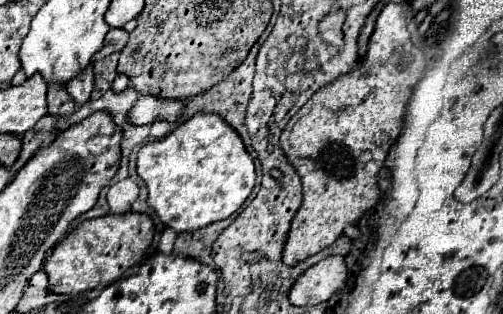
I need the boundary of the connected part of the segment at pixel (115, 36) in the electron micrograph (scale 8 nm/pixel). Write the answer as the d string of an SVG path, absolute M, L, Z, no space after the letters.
M112 28L112 30L106 34L106 38L104 38L102 50L98 50L98 54L94 54L92 62L100 60L100 58L106 58L106 56L112 54L112 52L122 50L126 42L128 42L128 32L126 32L124 28Z

